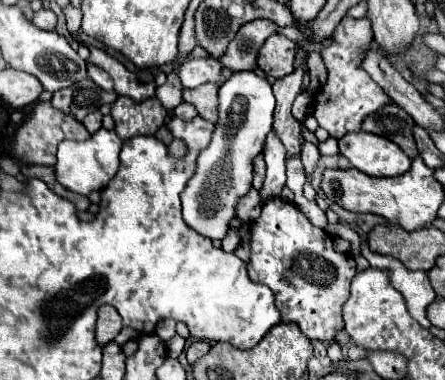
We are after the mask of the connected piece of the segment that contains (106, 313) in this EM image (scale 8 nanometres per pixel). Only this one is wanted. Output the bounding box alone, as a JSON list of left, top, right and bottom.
[96,306,122,346]

